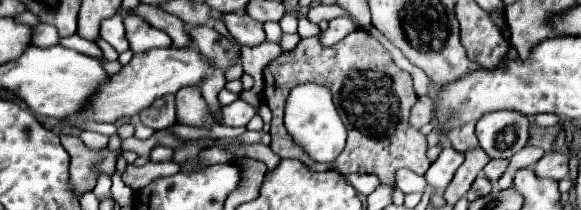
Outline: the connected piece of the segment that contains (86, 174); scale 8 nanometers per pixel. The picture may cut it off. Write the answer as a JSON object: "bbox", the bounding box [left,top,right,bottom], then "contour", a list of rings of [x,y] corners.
{"bbox":[61,134,117,194],"contour":[[[63,134],[61,144],[71,156],[71,186],[77,194],[85,194],[85,192],[93,190],[99,172],[107,172],[107,174],[115,172],[113,160],[117,160],[117,152],[113,152],[109,148],[91,150],[89,146],[83,144],[83,140],[79,136]]]}

